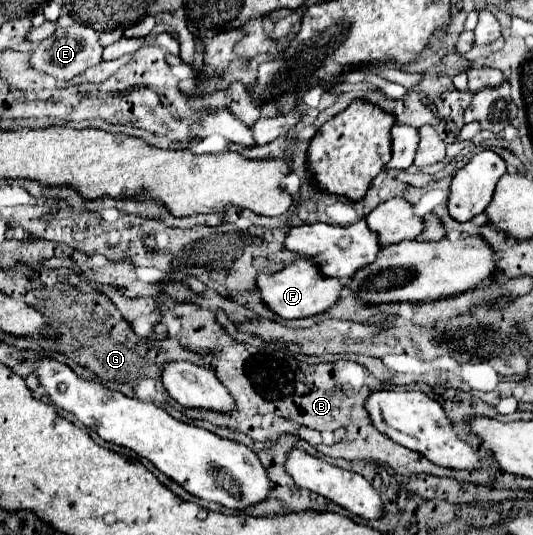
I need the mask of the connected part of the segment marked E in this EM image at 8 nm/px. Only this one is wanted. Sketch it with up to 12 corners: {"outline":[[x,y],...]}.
{"outline":[[57,28],[33,48],[31,68],[71,80],[101,62],[97,32]]}

